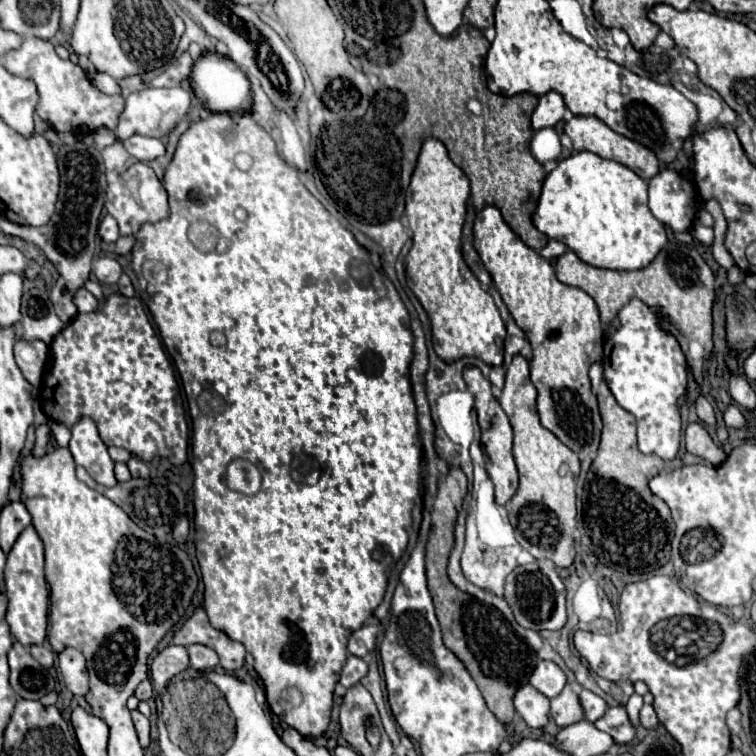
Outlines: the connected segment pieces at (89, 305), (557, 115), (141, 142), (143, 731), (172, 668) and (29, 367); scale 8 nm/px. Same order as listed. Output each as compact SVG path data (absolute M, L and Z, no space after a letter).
M84 287L76 291L76 295L74 295L74 303L76 303L76 307L78 307L80 313L88 313L88 311L94 311L94 309L98 307L96 297L94 297L90 291L86 291Z
M556 91L542 95L538 101L538 107L532 113L532 129L540 131L546 127L554 127L562 119L564 111L566 111L566 105Z
M132 135L132 137L124 139L122 147L138 161L152 161L152 159L164 155L164 143L160 139L152 139L152 137L144 137L144 135Z
M138 709L132 711L132 719L134 719L134 727L136 727L136 733L138 733L140 745L146 749L148 743L150 743L150 723Z
M168 645L164 647L150 665L150 675L156 687L164 687L176 673L184 671L188 667L188 651L180 645Z
M18 339L14 345L14 357L22 375L38 387L48 363L48 345L44 341L24 341Z

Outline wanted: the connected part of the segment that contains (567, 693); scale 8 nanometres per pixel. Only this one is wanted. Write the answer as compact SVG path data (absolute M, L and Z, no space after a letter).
M564 687L564 691L550 701L550 719L562 729L572 723L578 723L582 719L582 707L578 703L578 695L570 691L570 687Z

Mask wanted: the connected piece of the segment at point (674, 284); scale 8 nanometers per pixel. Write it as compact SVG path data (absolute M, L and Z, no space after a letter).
M670 237L670 241L662 247L656 259L638 271L610 271L598 269L578 259L574 251L566 251L556 261L556 277L558 281L578 287L586 291L598 305L602 323L610 323L618 311L632 299L638 297L646 305L660 305L662 317L666 325L672 327L672 333L682 351L688 353L688 343L698 341L704 345L704 357L712 353L712 301L714 301L714 275L710 267L704 263L700 253L684 243L678 243Z

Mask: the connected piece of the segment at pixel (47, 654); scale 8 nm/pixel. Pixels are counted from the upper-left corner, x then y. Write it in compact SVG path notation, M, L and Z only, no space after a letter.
M34 645L32 647L32 657L42 665L42 667L54 667L54 653L50 647L44 645Z

